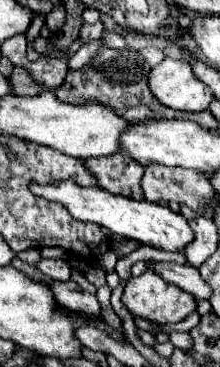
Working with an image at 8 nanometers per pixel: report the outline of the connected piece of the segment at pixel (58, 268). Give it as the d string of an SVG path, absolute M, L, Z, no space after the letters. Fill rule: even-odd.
M41 259L37 269L41 273L45 273L47 277L57 279L57 281L69 281L71 279L71 267L63 259Z

